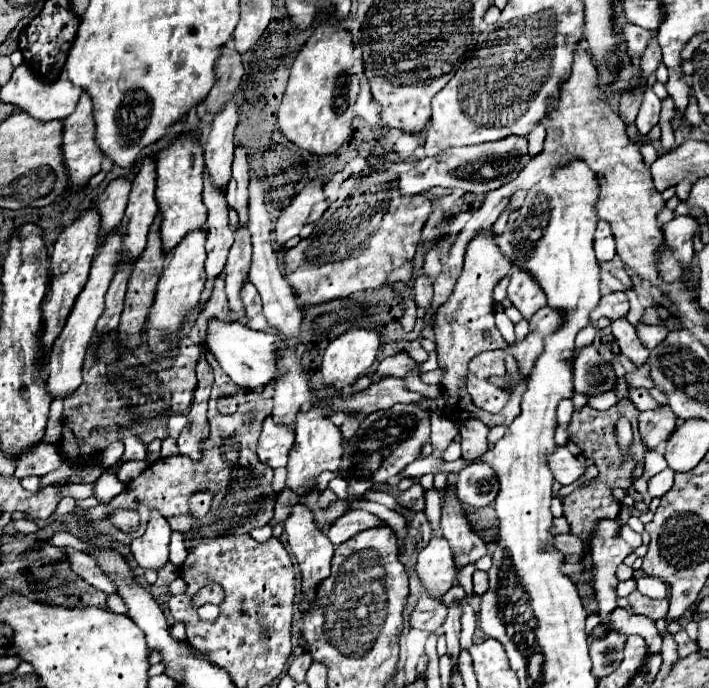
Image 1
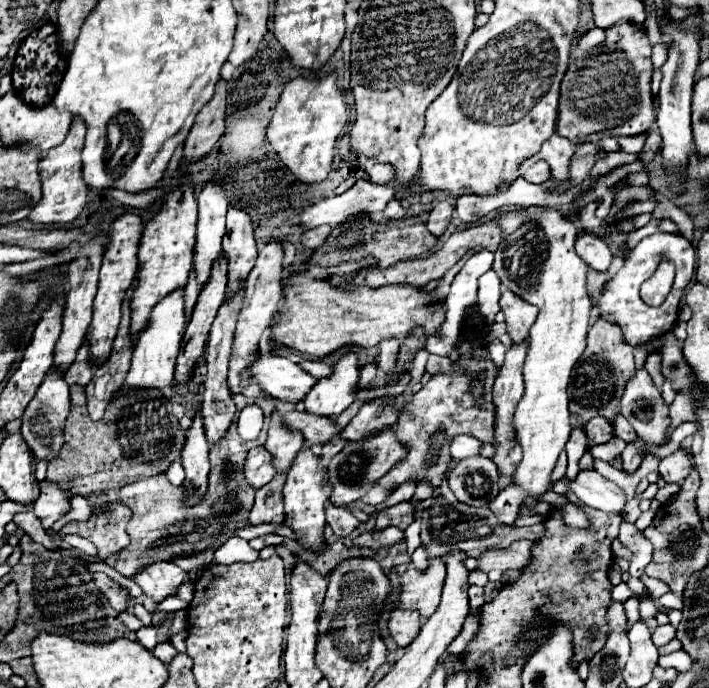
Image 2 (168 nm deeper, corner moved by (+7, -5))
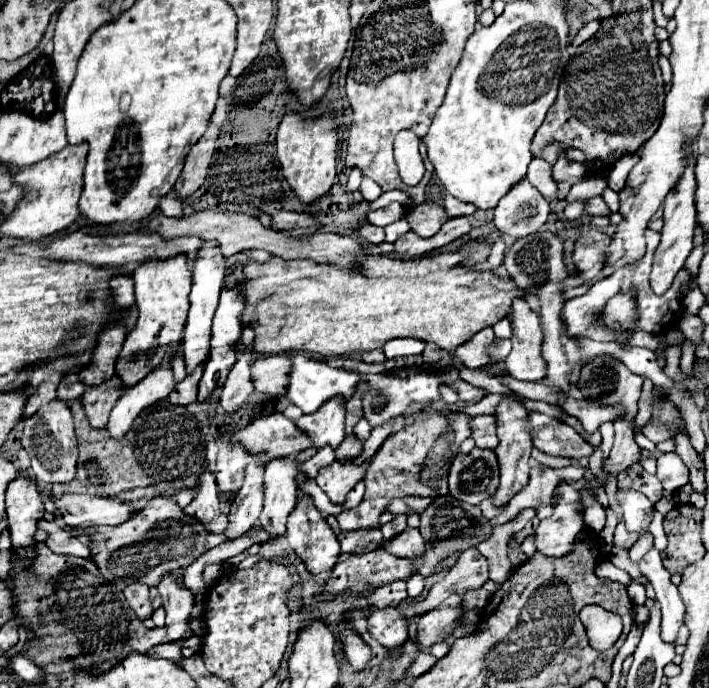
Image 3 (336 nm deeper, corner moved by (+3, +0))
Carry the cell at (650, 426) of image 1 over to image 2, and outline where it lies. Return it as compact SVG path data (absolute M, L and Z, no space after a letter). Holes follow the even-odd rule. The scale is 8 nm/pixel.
M629 442L627 448L623 450L621 454L621 460L623 460L623 472L627 474L633 474L639 466L641 466L641 456L639 456L639 446L635 442Z

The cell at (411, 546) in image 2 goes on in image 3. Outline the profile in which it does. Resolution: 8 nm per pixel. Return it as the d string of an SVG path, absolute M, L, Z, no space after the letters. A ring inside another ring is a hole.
M413 574L405 581L408 597L419 596L425 587L425 578L419 574Z

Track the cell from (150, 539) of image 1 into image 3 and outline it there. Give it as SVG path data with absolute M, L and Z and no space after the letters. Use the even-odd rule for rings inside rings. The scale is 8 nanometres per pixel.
M169 571L163 575L163 579L157 585L157 591L163 599L163 609L167 613L167 641L177 641L187 637L187 617L193 609L193 593L181 583L177 573Z

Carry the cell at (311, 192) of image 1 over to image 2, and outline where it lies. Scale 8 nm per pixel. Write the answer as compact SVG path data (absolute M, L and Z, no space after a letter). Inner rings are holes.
M271 240L269 244L265 244L259 250L259 258L257 264L253 268L253 272L249 274L249 280L245 282L245 298L243 298L243 308L237 320L237 330L235 330L235 338L233 338L233 352L231 352L231 362L229 362L229 376L227 376L227 384L231 394L243 394L243 396L257 396L261 394L261 388L255 380L251 380L253 376L249 374L251 364L255 364L255 356L259 352L259 338L263 334L265 328L271 326L271 322L275 320L275 312L281 306L283 300L283 268L281 268L281 260L283 260L283 248L277 240Z

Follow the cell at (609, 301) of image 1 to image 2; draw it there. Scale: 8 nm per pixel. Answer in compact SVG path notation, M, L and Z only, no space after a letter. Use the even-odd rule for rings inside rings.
M597 318L587 336L587 350L583 354L585 364L577 364L571 374L569 384L569 410L577 416L579 426L583 428L593 416L603 416L607 422L619 414L619 402L623 396L625 384L635 376L633 348L621 340L621 330L617 324L611 324L603 318Z

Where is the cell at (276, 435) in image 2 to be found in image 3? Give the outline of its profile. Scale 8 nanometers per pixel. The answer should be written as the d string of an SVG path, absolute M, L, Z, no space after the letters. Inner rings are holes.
M273 459L265 467L265 505L259 523L273 537L285 533L289 513L297 503L297 459Z

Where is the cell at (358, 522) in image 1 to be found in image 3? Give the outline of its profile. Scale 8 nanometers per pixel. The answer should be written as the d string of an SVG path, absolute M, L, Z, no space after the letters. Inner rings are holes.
M407 527L401 535L395 535L389 541L383 541L383 549L395 557L421 557L425 553L425 541L419 529Z

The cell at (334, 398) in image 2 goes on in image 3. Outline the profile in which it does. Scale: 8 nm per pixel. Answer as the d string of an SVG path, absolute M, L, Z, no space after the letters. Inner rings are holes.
M329 399L329 403L323 403L321 409L303 415L295 423L301 431L313 437L315 447L337 447L345 437L345 403L341 403L341 399Z

